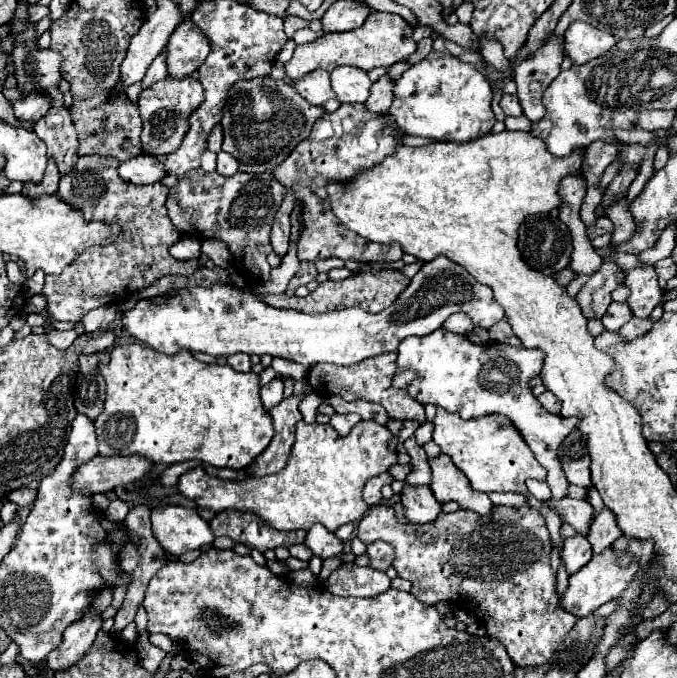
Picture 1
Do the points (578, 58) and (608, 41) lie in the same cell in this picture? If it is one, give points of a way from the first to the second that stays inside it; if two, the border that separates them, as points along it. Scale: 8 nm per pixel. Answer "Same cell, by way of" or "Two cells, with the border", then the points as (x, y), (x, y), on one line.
Same cell, by way of (590, 45)

